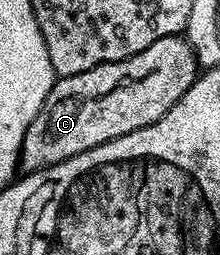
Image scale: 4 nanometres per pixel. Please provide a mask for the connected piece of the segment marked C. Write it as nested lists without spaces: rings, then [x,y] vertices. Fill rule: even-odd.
[[[178,35],[155,39],[151,47],[122,61],[96,65],[91,67],[91,71],[83,71],[79,75],[57,77],[39,115],[35,115],[31,127],[27,127],[27,135],[23,135],[20,168],[25,173],[46,169],[83,151],[91,151],[91,147],[99,147],[111,139],[119,139],[119,135],[127,135],[131,131],[139,131],[139,127],[155,123],[193,86],[198,76],[197,56],[184,36]]]

